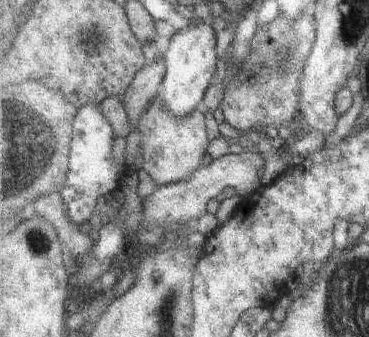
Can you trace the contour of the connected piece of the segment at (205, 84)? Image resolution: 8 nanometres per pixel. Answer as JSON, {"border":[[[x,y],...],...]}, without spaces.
{"border":[[[196,19],[191,20],[186,28],[178,30],[170,39],[169,49],[164,55],[168,63],[168,73],[159,101],[163,100],[166,103],[164,107],[180,119],[202,108],[204,95],[214,81],[214,74],[224,66],[218,56],[217,34],[212,27],[211,19]]]}

